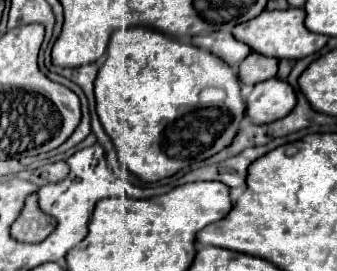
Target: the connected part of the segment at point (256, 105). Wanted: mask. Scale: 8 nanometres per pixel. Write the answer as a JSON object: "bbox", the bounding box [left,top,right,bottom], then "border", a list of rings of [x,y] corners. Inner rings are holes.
{"bbox":[246,79,296,123],"border":[[[268,79],[258,83],[246,99],[246,115],[254,123],[268,123],[286,117],[296,105],[296,93],[284,79]]]}

